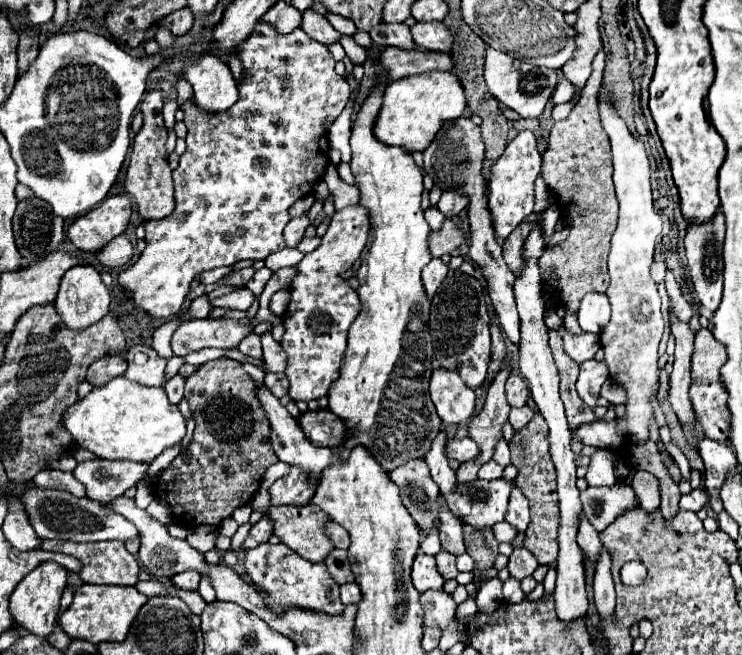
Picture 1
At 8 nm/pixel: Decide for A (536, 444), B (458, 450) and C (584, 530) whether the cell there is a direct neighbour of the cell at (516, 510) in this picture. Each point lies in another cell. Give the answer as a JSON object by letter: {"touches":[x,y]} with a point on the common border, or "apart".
{"A":{"touches":[528,503]},"B":"apart","C":"apart"}

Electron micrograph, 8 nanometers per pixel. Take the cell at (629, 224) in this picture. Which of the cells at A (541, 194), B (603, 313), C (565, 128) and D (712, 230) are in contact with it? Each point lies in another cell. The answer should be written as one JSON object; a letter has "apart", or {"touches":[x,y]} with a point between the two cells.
{"A":"apart","B":{"touches":[610,312]},"C":{"touches":[613,184]},"D":"apart"}

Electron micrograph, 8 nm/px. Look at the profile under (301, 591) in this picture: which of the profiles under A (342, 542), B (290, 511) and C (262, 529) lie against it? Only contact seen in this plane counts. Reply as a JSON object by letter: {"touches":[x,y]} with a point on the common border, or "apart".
{"A":"apart","B":{"touches":[299,554]},"C":{"touches":[257,546]}}

